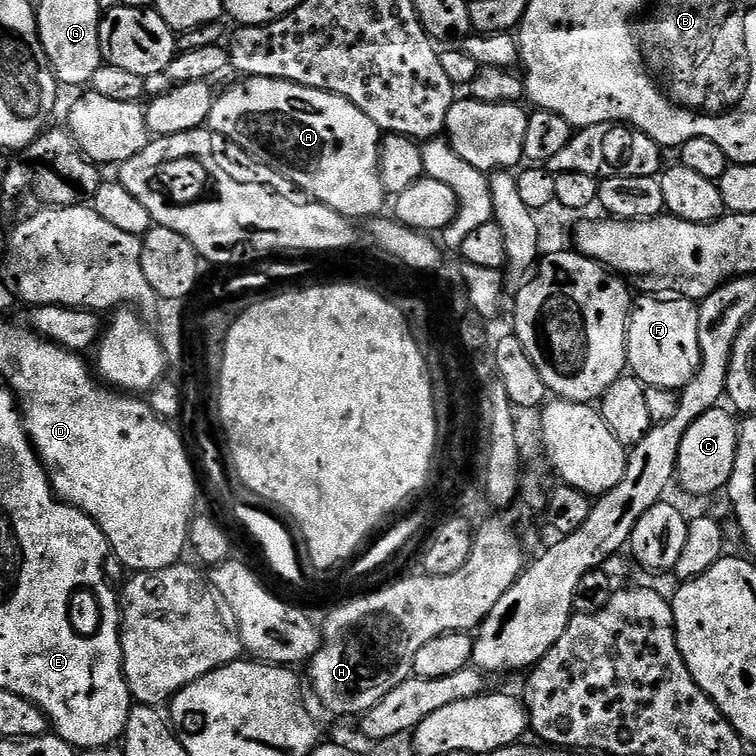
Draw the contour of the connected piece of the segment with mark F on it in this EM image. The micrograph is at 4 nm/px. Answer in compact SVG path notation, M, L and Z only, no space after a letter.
M644 294L628 314L628 368L649 388L684 388L700 369L697 301Z

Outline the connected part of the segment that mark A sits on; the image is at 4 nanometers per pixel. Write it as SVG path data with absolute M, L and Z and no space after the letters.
M254 76L239 82L241 84L226 89L221 96L219 93L212 101L207 127L217 137L225 136L246 155L261 160L266 167L281 172L290 183L297 184L308 195L305 197L311 198L315 203L330 206L338 214L349 218L376 218L383 213L380 211L384 208L386 193L380 177L382 133L377 124L370 122L370 118L366 118L366 114L358 110L358 106L332 92L314 90L285 80Z

